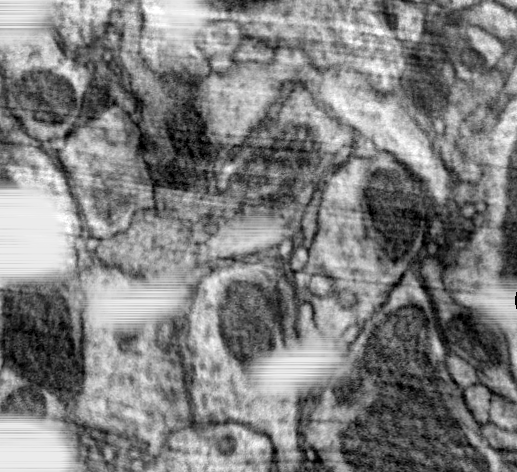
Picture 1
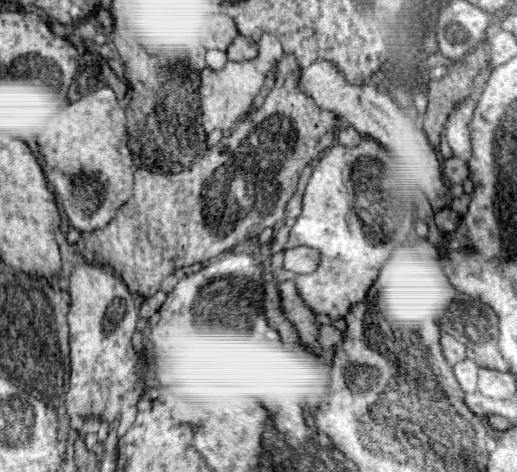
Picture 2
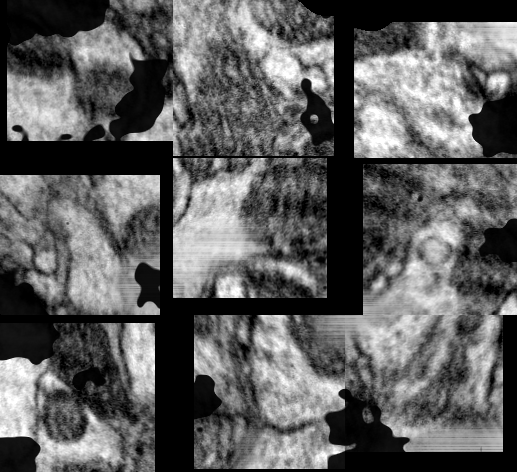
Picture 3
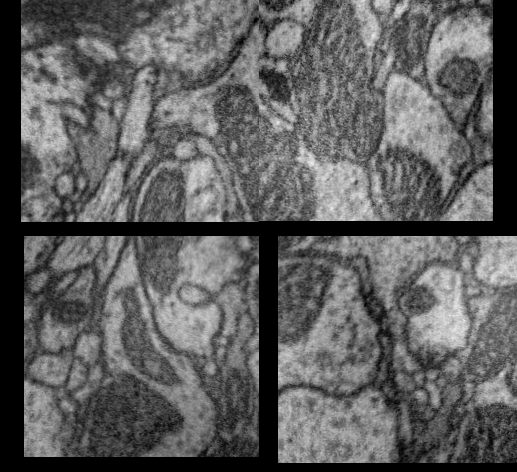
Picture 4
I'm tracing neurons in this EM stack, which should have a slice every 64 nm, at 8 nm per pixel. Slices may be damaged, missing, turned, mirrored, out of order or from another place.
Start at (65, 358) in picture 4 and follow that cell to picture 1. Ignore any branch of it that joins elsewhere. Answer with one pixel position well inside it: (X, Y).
(511, 418)

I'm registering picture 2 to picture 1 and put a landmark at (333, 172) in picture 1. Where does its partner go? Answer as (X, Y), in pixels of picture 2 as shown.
(318, 158)

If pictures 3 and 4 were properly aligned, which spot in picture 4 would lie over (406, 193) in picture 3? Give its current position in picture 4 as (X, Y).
(242, 146)

